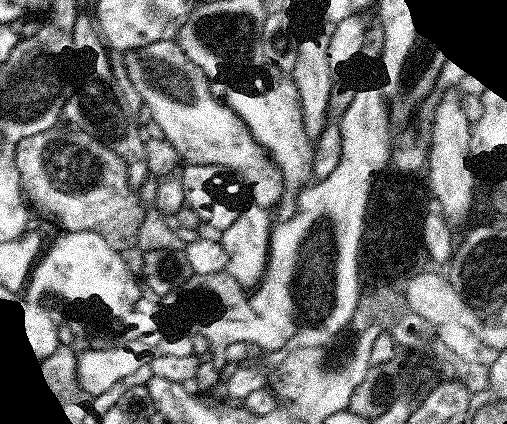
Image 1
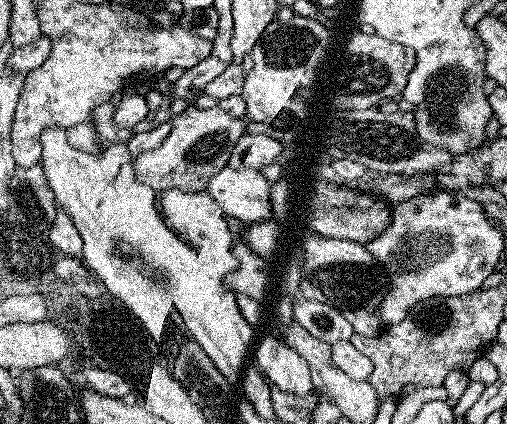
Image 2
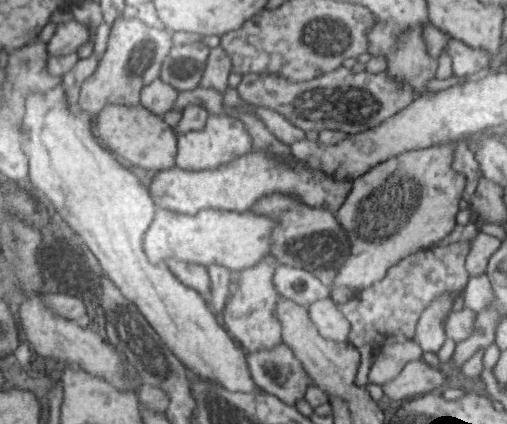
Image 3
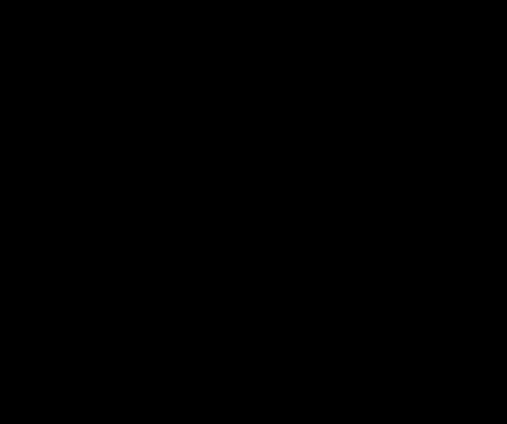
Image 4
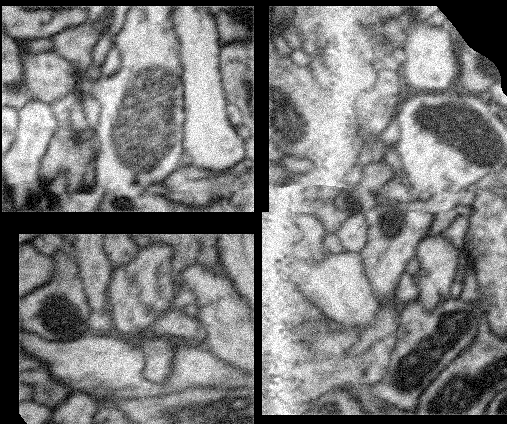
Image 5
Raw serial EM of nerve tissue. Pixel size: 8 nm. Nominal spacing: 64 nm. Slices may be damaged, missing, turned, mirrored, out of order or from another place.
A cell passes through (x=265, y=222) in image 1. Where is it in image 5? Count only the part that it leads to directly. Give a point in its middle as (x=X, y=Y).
(x=335, y=284)

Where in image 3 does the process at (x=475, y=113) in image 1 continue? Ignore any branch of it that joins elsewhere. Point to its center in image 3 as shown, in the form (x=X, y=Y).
(x=156, y=399)

